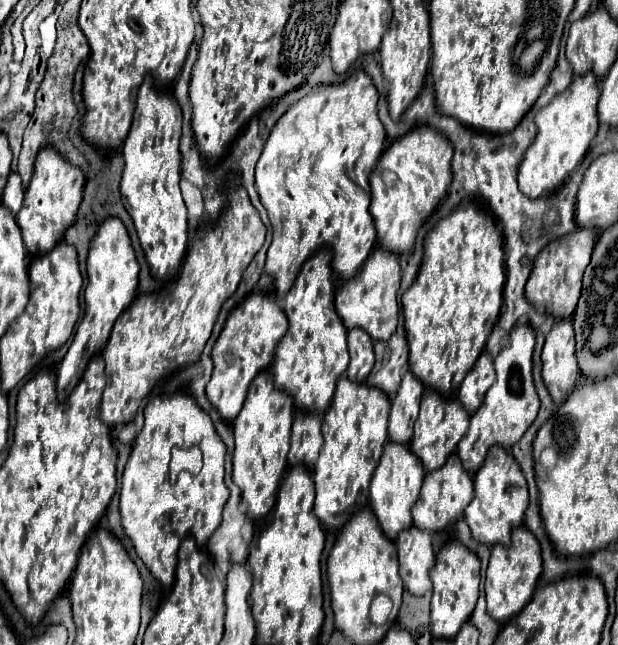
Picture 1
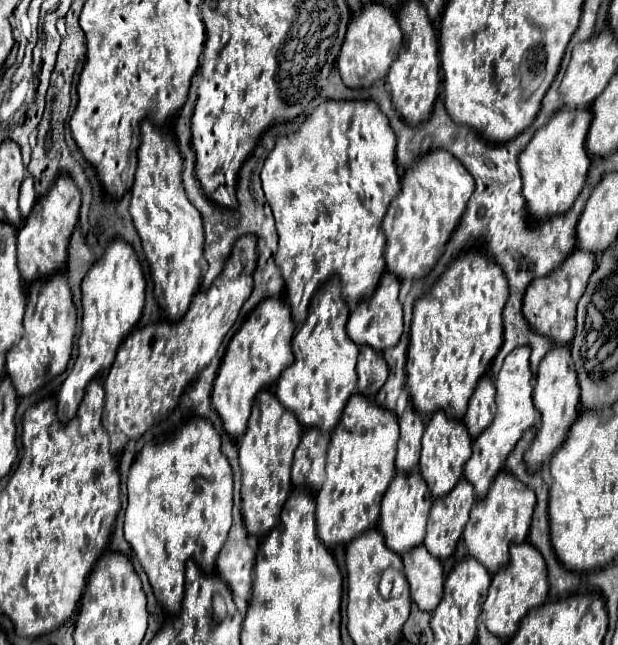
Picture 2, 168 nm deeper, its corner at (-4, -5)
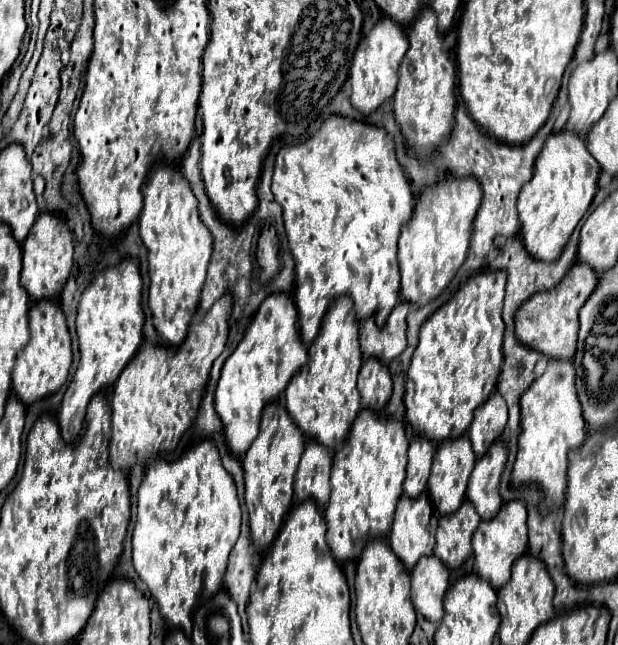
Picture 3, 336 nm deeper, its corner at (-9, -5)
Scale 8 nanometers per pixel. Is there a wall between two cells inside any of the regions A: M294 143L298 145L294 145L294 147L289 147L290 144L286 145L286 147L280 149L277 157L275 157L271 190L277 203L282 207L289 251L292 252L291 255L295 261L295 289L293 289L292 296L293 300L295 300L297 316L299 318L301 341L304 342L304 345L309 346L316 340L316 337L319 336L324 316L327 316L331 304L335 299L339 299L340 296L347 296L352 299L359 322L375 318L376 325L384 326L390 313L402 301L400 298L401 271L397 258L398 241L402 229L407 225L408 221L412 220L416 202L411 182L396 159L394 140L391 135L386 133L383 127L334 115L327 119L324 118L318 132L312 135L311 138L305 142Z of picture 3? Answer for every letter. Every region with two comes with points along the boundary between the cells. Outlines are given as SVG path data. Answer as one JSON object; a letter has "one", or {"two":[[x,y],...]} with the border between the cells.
{"A":"one"}

